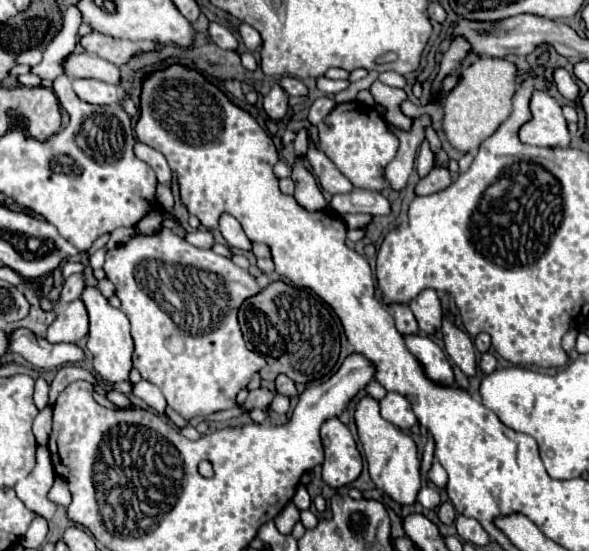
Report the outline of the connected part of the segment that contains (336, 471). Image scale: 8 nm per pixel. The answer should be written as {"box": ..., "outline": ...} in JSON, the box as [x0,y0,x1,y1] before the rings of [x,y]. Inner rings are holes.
{"box":[321,418,363,488],"outline":[[[329,418],[321,426],[321,440],[325,448],[323,482],[331,488],[353,482],[363,470],[363,460],[349,428],[339,418]]]}

